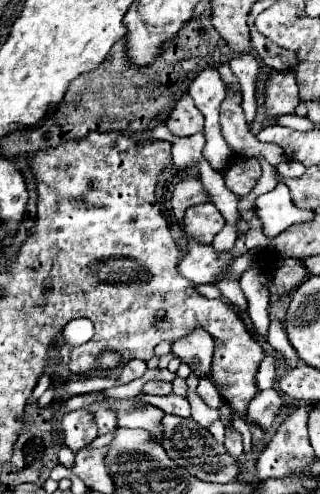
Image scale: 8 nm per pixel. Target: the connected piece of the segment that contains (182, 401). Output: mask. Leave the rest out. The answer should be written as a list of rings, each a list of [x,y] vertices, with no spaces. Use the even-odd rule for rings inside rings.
[[[143,395],[141,397],[145,403],[151,403],[155,407],[159,407],[163,413],[171,413],[171,415],[179,415],[179,417],[191,417],[191,407],[189,401],[185,397],[179,395],[165,395],[165,397],[149,397]]]

